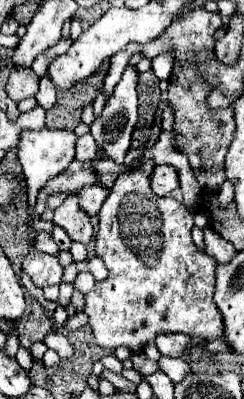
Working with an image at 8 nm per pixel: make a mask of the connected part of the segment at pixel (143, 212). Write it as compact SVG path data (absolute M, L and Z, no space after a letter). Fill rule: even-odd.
M144 162L140 168L136 170L130 170L126 174L122 174L112 190L110 190L110 196L108 200L104 202L102 210L100 210L100 224L98 224L98 234L96 234L96 246L94 246L94 252L96 256L100 256L108 268L108 278L98 282L94 286L92 292L86 294L84 298L84 314L88 316L88 326L92 328L92 334L94 334L94 340L100 348L104 350L116 350L118 346L126 346L130 352L134 354L140 354L150 342L156 342L156 336L164 334L164 332L182 332L182 334L188 334L192 338L200 338L200 340L216 340L216 338L222 338L224 336L224 320L220 316L220 310L216 310L216 302L212 302L212 292L214 292L214 284L216 284L216 258L198 250L196 244L192 242L192 228L194 228L194 212L188 212L188 208L184 208L182 202L174 200L174 198L158 198L152 190L150 190L150 184L148 184L148 176L152 172L154 164L152 162ZM156 210L160 214L160 228L156 228Z

